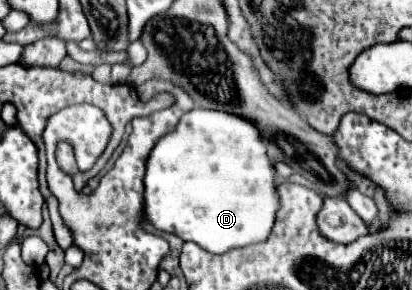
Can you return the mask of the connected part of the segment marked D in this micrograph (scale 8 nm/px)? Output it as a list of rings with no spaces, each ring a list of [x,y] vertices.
[[[193,108],[179,120],[173,132],[161,136],[147,158],[143,184],[145,218],[157,230],[175,234],[181,240],[191,240],[213,254],[265,240],[273,228],[275,212],[279,208],[273,162],[269,160],[267,148],[261,144],[257,130],[247,120],[217,110]]]

